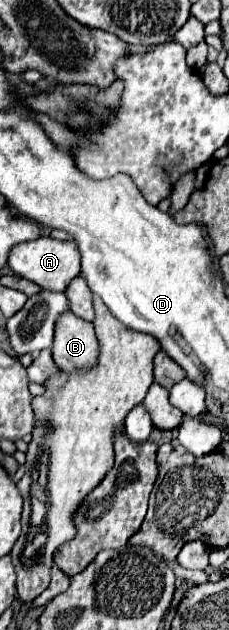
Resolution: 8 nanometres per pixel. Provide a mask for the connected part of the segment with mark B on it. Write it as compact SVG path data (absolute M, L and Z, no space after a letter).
M69 309L55 321L53 361L59 369L89 369L97 361L97 337L93 323L79 319Z

